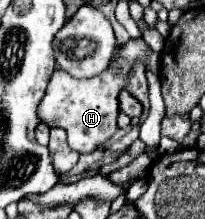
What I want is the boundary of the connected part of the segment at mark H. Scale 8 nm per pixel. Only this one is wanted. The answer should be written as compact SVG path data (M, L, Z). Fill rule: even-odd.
M142 39L128 41L128 45L120 51L120 57L114 59L110 69L96 77L76 79L76 77L68 75L66 71L56 69L48 83L48 91L38 107L38 117L48 127L64 127L68 133L68 145L72 149L76 149L78 153L94 151L98 145L106 143L118 131L118 127L116 127L118 93L124 89L126 73L134 61L148 63L154 73L160 71L160 55L154 53ZM116 65L118 65L118 69L116 69Z

